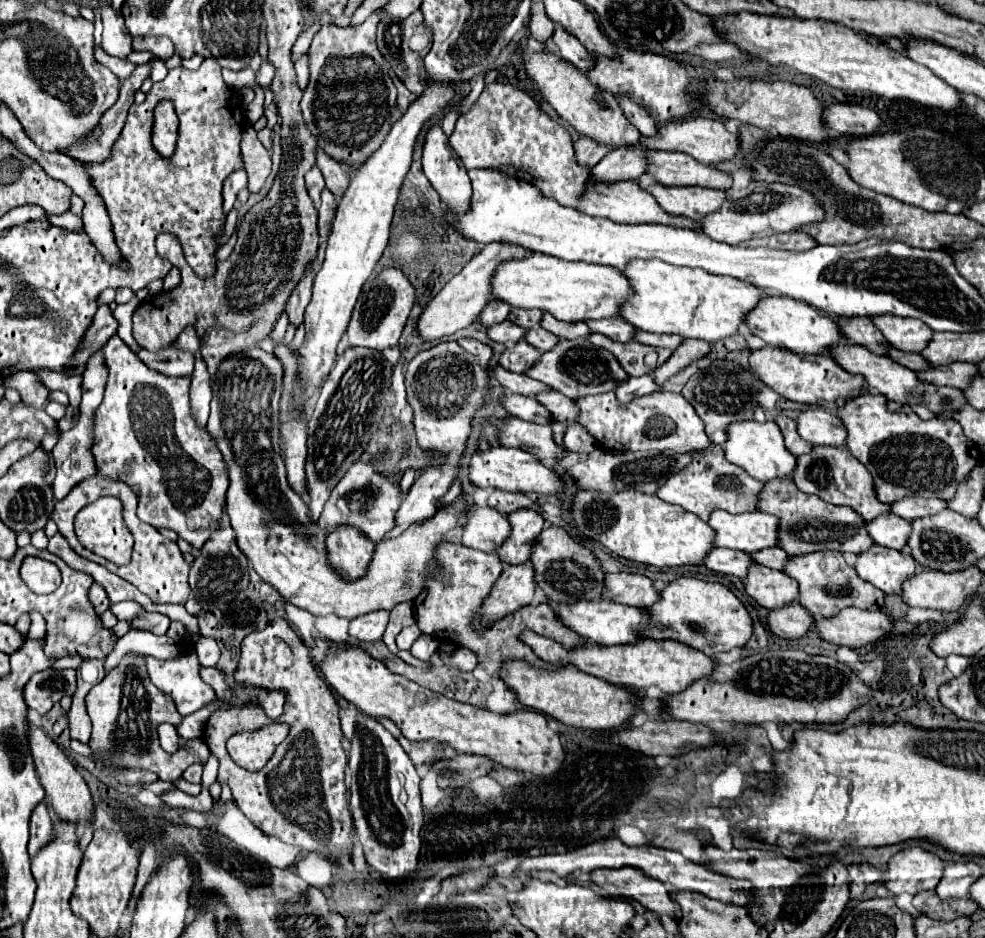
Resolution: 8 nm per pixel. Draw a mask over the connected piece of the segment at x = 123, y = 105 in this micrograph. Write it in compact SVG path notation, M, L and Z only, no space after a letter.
M150 64L136 66L134 74L128 80L124 80L124 84L120 88L118 102L108 112L104 112L100 126L92 134L90 142L78 144L76 148L70 148L68 156L76 158L76 160L84 160L84 162L98 162L98 164L108 160L110 152L112 152L112 144L118 140L122 126L126 122L128 108L134 102L134 92L140 88L144 78L148 78L148 76L150 76Z

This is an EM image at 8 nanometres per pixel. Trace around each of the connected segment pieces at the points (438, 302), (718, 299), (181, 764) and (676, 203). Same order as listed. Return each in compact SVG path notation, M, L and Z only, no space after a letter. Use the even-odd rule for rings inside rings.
M486 244L480 254L476 254L444 288L440 294L434 296L434 300L426 306L426 310L420 314L418 320L418 332L424 340L436 340L446 338L462 328L468 328L484 310L484 306L492 300L492 276L496 274L498 266L508 260L522 260L532 250L520 246L520 244Z
M634 260L624 268L624 274L634 288L632 300L622 308L624 320L644 332L678 334L706 342L718 342L738 334L738 328L764 294L764 290L738 278L708 274L702 268L672 266L660 260Z
M126 654L124 660L104 676L88 694L86 710L92 720L92 736L88 746L92 748L94 762L104 762L104 772L116 774L124 768L140 768L158 774L160 780L174 782L188 768L190 758L180 758L180 750L168 754L158 740L158 726L162 722L178 726L184 716L176 712L170 696L164 696L146 676L144 662L136 654Z
M652 184L648 192L658 200L658 204L670 214L686 216L700 222L704 216L714 214L728 200L724 190L700 188L700 186L662 186Z

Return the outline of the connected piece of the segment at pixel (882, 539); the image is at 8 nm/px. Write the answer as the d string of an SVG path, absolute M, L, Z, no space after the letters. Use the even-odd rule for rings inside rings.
M892 512L868 522L868 534L872 536L872 540L880 546L894 550L902 550L908 544L910 532L912 532L912 524Z

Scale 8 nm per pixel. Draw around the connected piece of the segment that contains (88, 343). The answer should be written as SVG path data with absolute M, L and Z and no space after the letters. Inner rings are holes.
M100 304L96 314L94 315L94 322L88 328L84 342L80 346L80 350L76 352L76 358L72 362L74 370L70 370L68 374L82 374L88 358L118 330L118 320L114 318L112 310L108 304Z

